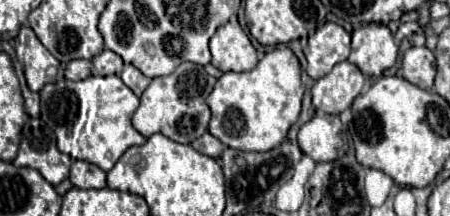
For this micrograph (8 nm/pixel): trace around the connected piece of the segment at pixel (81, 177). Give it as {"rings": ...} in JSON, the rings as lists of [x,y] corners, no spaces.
{"rings":[[[75,161],[71,165],[69,181],[79,189],[103,189],[105,187],[105,171],[87,161]]]}

